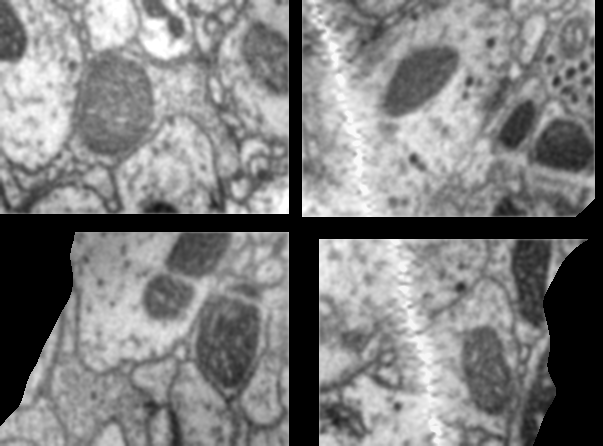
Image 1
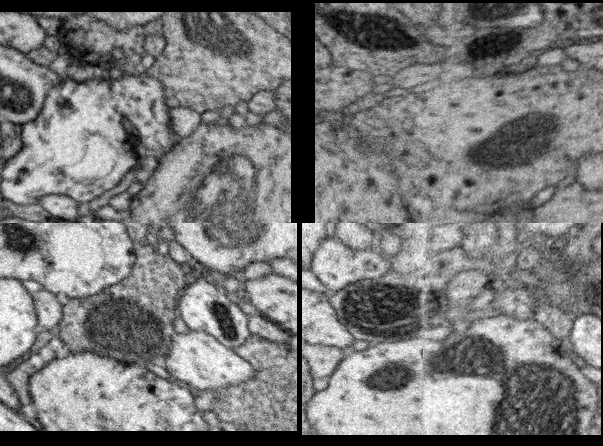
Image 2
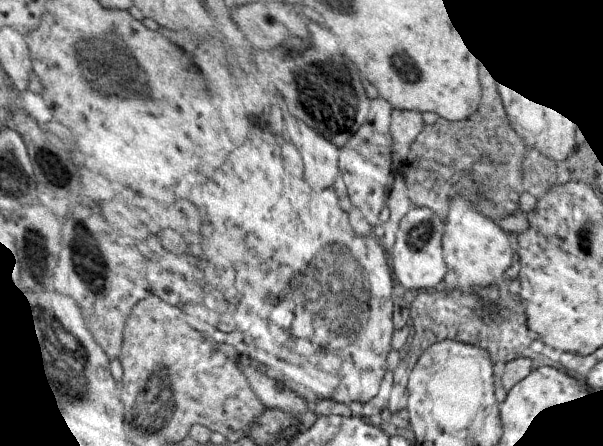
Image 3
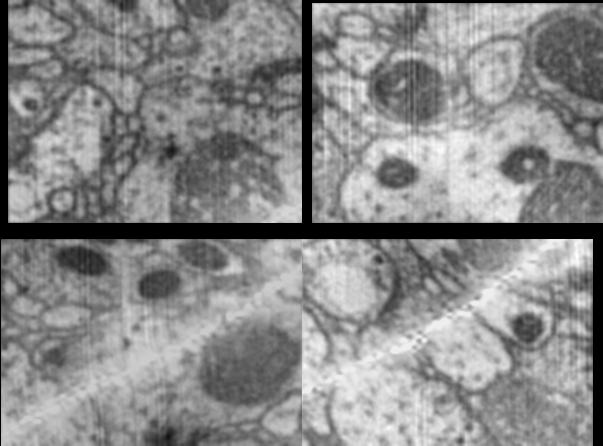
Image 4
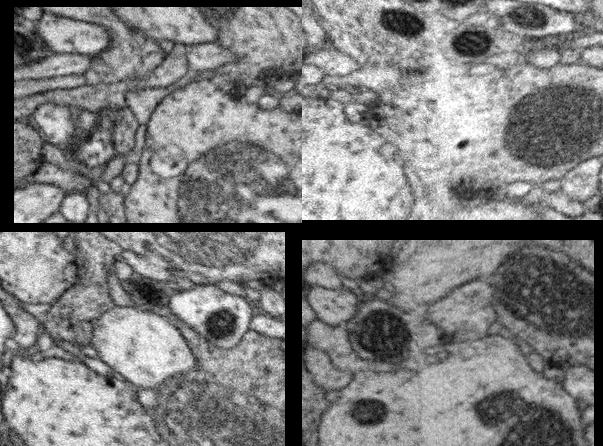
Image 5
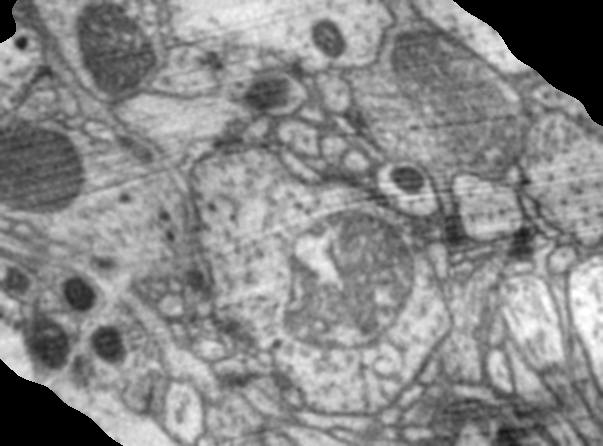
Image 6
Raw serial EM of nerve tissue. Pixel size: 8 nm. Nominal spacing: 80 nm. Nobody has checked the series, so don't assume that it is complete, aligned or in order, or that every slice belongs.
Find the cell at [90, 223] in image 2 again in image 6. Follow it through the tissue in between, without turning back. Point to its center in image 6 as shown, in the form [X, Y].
[531, 317]

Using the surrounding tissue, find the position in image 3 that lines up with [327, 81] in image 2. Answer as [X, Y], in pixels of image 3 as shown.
[171, 287]

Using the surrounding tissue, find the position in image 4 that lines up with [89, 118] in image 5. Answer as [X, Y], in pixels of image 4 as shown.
[67, 108]

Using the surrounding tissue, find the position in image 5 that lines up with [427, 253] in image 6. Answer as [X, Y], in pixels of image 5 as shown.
[155, 260]

